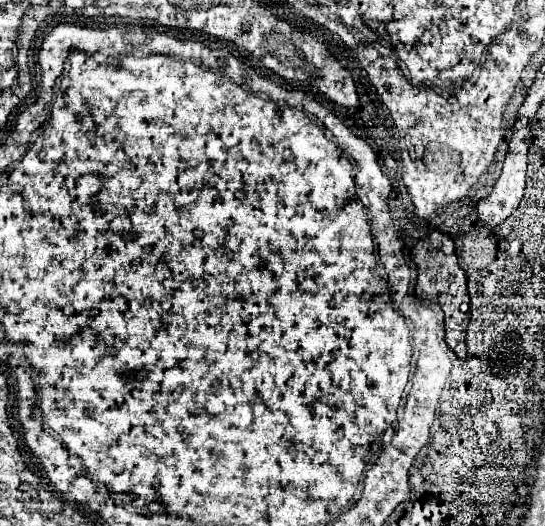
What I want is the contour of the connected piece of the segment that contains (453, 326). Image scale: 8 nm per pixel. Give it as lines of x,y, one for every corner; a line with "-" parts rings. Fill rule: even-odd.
433,231
413,247
411,257
413,257
417,271
419,271
415,295
419,299
429,299
429,301
441,305
441,309
445,313
445,341
459,355
459,359
465,359
467,357
465,331
467,331
467,323
469,323
469,313
463,313
461,305
469,303
469,293
467,293
465,273
457,263
453,241
445,233
-
449,277
453,277
453,283
449,283

